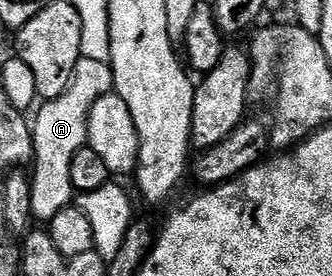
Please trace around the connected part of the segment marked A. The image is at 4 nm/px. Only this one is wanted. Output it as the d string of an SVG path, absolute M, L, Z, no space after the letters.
M80 58L77 68L71 77L67 91L61 96L44 101L38 107L39 115L33 118L33 133L35 136L35 156L33 159L33 181L31 195L33 196L33 215L36 219L49 220L61 212L61 208L72 205L73 191L69 164L73 164L73 156L82 146L87 145L87 125L89 112L93 104L101 96L112 93L115 89L113 72L110 65L99 60Z

